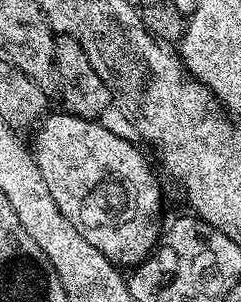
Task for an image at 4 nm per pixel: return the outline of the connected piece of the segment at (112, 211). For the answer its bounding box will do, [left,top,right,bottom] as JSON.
[32,112,161,268]

